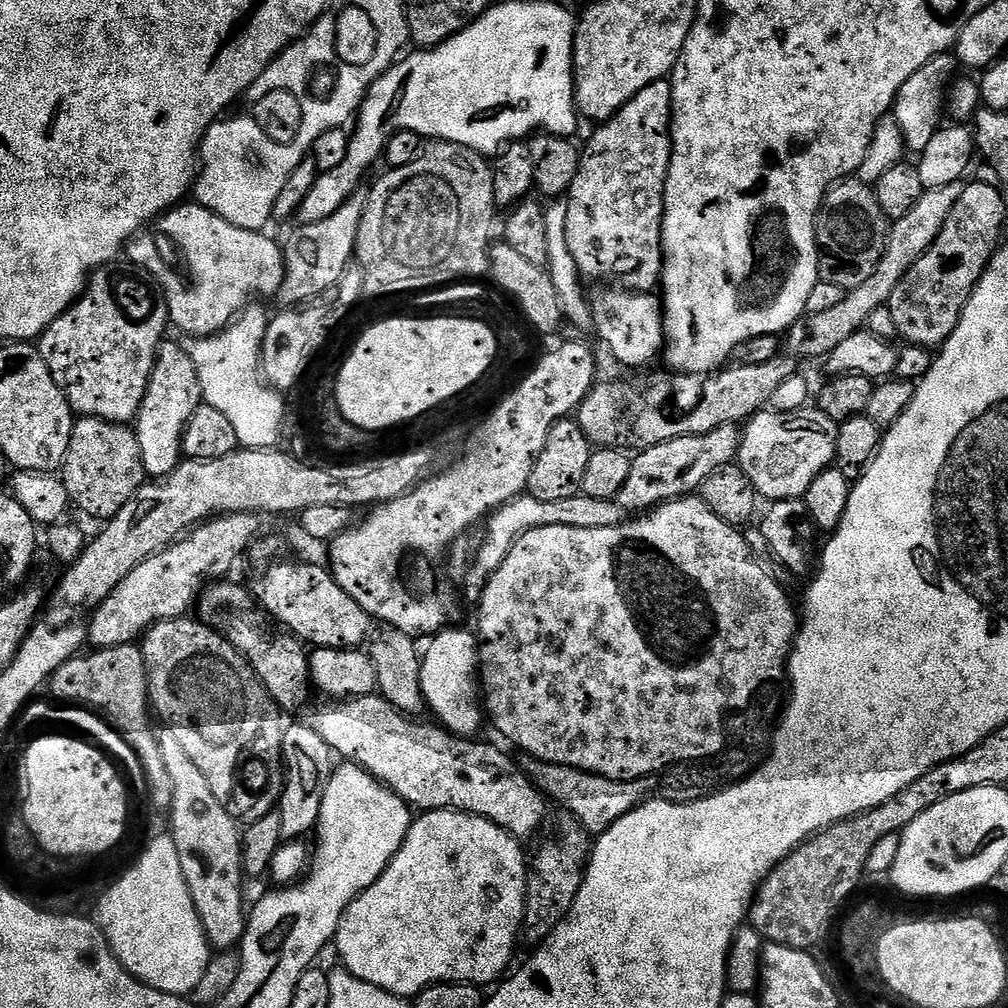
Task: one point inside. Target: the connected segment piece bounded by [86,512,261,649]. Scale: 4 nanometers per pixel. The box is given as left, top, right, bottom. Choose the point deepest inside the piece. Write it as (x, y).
(165, 587)

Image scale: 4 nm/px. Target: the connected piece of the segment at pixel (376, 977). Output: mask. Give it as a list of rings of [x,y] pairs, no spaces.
[[[437,810],[417,815],[412,821],[412,829],[406,834],[398,854],[386,866],[386,870],[378,878],[378,882],[374,882],[374,886],[367,888],[345,910],[343,918],[340,919],[340,929],[336,932],[334,941],[334,949],[336,948],[337,954],[340,955],[339,963],[350,974],[354,974],[356,978],[362,978],[362,982],[370,982],[370,986],[378,986],[390,994],[405,998],[415,998],[426,991],[427,988],[432,988],[436,984],[463,982],[477,986],[492,983],[492,985],[495,985],[513,967],[512,955],[516,952],[516,939],[521,939],[524,926],[524,907],[526,906],[526,890],[528,889],[530,868],[526,863],[526,856],[524,860],[524,852],[520,848],[523,848],[521,841],[511,836],[509,832],[502,830],[486,818],[471,816],[469,812]]]

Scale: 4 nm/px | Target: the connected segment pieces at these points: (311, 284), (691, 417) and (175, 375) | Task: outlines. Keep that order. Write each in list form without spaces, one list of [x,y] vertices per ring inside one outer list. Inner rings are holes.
[[[357,190],[330,218],[313,224],[300,224],[297,232],[289,238],[284,249],[284,281],[274,300],[284,310],[292,310],[297,306],[307,305],[315,296],[337,287],[349,271],[356,250],[358,226],[362,226],[364,208],[368,204],[368,193]]]
[[[787,354],[775,356],[770,362],[762,362],[762,366],[754,366],[753,364],[737,363],[736,368],[733,366],[725,367],[723,370],[717,370],[711,375],[704,374],[667,374],[668,376],[660,376],[657,380],[652,380],[649,384],[627,384],[624,380],[616,380],[613,384],[597,383],[589,392],[588,397],[581,402],[578,411],[575,413],[574,418],[582,426],[582,430],[586,434],[586,438],[596,448],[615,448],[617,450],[643,450],[650,446],[658,446],[667,440],[674,438],[686,438],[687,436],[697,436],[698,434],[710,434],[712,430],[718,430],[727,424],[734,424],[737,426],[743,425],[745,422],[752,419],[757,412],[765,411],[771,405],[772,395],[774,390],[778,390],[778,386],[782,386],[782,382],[786,382],[790,377],[797,375],[798,368],[796,368],[797,361]]]
[[[183,343],[161,344],[146,390],[146,398],[134,421],[138,446],[142,446],[144,470],[149,477],[169,476],[180,465],[184,451],[184,431],[194,410],[200,408],[203,399],[204,391],[198,382],[198,370],[187,347]]]

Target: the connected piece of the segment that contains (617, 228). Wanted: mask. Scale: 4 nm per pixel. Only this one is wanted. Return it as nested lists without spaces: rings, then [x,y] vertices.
[[[665,78],[658,82],[650,82],[630,102],[623,105],[616,111],[611,119],[601,123],[600,128],[588,140],[588,145],[583,145],[580,154],[580,165],[578,174],[570,186],[566,197],[566,243],[570,248],[570,255],[574,258],[575,265],[585,281],[601,280],[604,286],[615,286],[620,290],[627,290],[631,293],[646,292],[649,294],[657,291],[664,274],[664,251],[662,250],[662,218],[664,217],[664,195],[666,194],[666,178],[672,161],[672,82]]]

